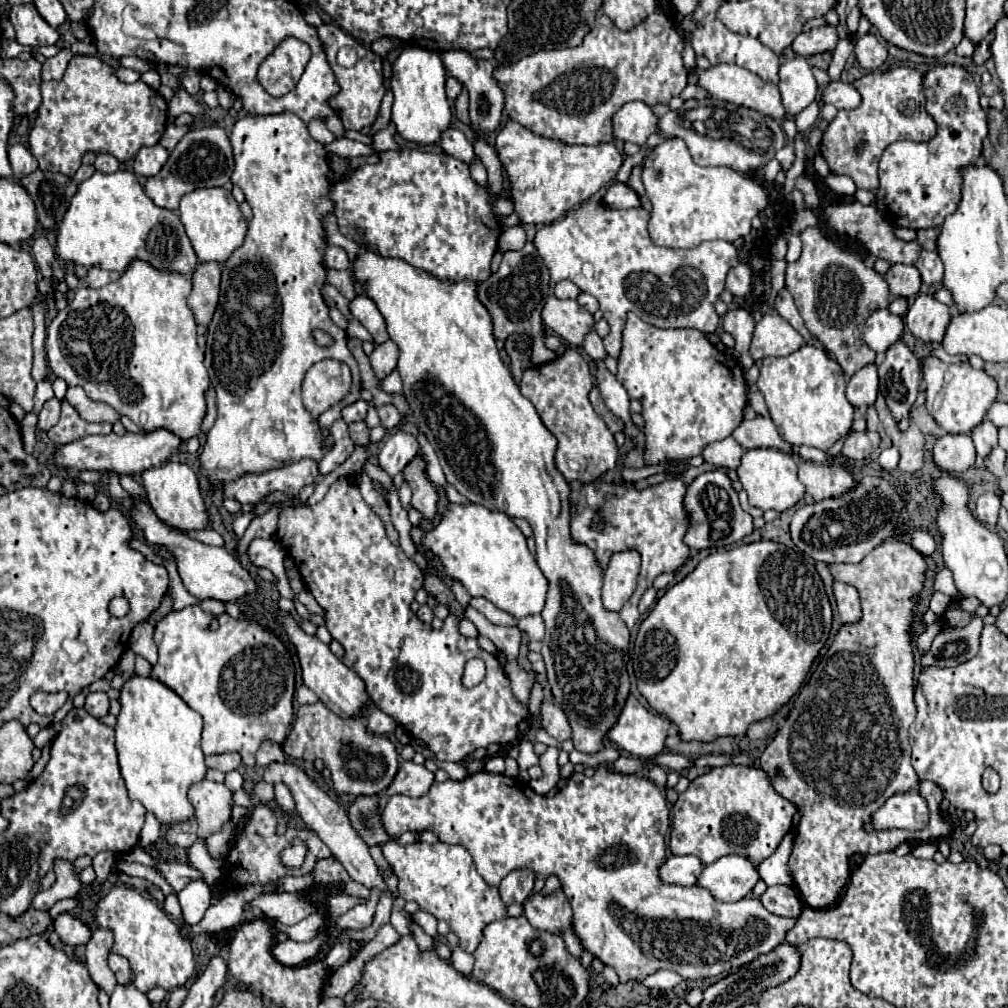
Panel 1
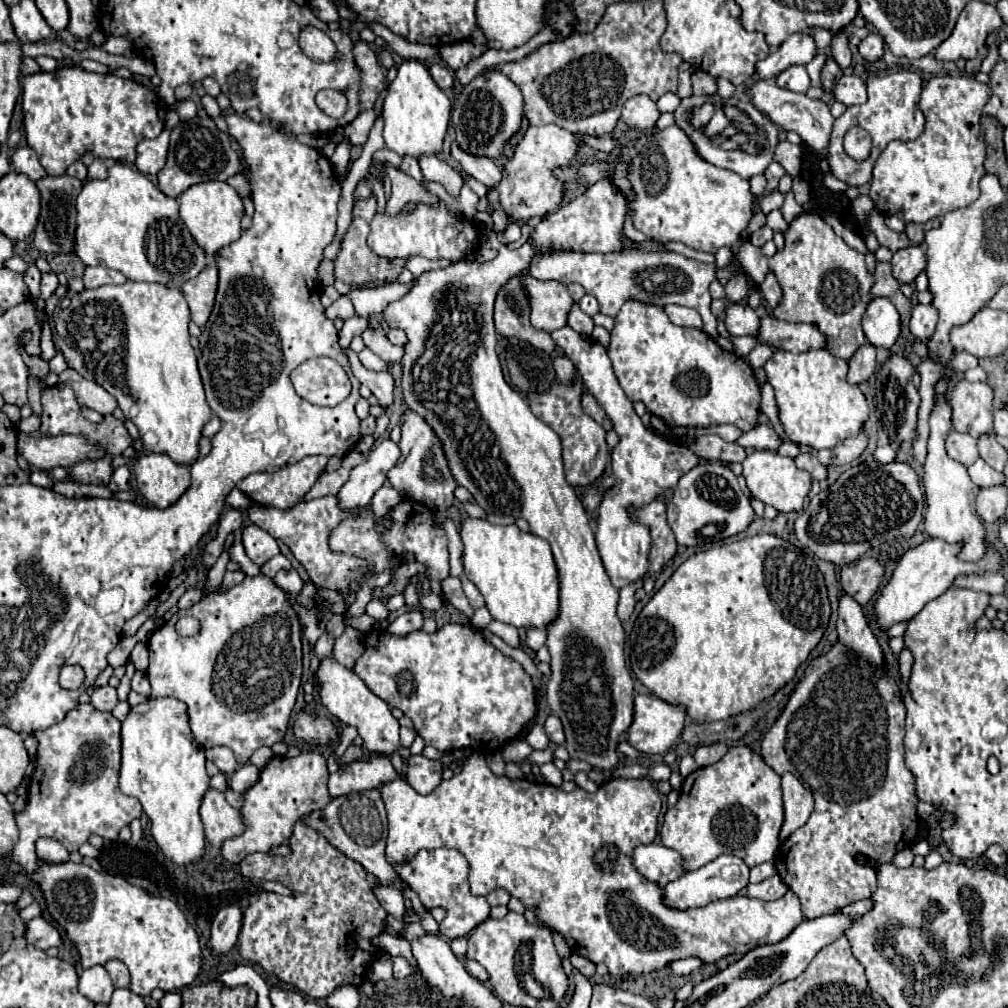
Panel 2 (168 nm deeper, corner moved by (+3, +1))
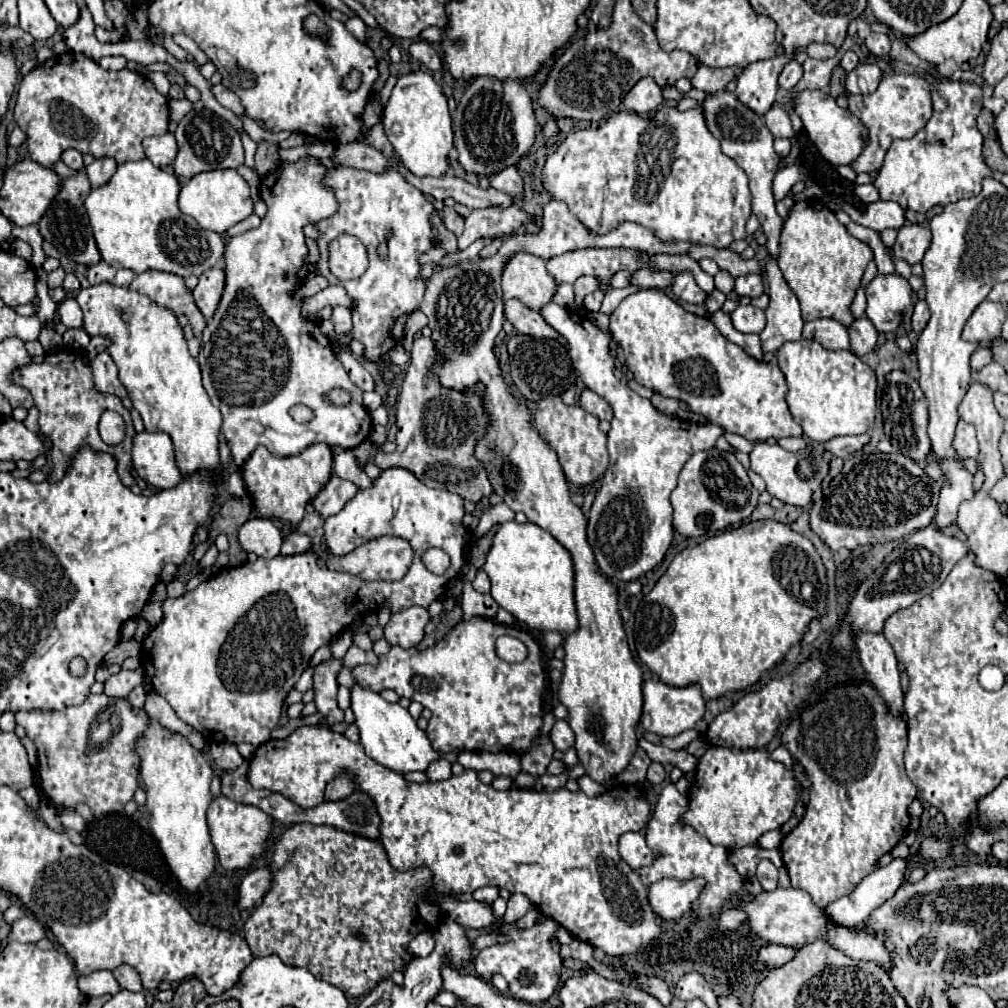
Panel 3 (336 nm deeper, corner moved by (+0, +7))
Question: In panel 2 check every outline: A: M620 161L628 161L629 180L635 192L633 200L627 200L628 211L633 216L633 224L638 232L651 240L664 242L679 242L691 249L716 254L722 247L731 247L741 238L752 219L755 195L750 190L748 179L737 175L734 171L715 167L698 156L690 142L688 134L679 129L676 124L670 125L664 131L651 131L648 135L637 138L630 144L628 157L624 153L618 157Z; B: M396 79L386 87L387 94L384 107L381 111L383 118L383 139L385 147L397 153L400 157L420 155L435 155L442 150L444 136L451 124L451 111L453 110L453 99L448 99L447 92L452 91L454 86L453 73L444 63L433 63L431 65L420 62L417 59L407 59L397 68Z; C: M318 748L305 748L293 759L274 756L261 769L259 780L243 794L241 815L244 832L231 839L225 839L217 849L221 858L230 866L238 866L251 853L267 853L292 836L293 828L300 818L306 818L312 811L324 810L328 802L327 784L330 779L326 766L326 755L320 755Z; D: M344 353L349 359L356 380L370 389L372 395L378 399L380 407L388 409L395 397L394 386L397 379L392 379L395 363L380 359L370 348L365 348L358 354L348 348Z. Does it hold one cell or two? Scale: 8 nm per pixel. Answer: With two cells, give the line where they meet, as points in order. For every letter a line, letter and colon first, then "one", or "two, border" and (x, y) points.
A: one
B: two, border (429, 65), (428, 70), (431, 78), (446, 92)
C: one
D: two, border (357, 354), (358, 359), (370, 370), (380, 371), (387, 369), (393, 371)

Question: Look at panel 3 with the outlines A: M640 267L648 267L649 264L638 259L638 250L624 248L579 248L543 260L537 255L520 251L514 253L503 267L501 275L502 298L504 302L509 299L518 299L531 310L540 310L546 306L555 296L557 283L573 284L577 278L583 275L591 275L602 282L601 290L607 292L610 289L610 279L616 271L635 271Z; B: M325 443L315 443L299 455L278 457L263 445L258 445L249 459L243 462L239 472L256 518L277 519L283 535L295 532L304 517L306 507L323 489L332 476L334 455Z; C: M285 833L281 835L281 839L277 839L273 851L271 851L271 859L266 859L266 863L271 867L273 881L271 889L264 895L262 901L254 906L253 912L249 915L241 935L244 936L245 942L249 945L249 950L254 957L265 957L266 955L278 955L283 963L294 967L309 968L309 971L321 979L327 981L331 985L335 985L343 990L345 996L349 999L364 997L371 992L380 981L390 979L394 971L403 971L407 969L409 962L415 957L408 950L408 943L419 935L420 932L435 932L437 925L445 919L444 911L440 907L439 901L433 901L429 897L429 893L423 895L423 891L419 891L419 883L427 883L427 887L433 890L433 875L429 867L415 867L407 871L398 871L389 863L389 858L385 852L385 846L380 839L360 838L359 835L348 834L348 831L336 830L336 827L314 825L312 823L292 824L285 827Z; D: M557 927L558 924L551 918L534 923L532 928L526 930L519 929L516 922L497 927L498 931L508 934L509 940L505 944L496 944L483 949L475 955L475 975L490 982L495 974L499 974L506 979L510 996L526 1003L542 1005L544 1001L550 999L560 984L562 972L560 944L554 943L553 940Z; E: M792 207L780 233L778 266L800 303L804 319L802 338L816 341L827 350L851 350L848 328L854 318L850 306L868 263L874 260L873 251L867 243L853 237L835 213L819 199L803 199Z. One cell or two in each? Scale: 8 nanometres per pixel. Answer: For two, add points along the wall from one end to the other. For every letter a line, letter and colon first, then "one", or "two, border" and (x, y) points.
A: two, border (546, 260), (546, 270), (557, 282)
B: one
C: one
D: one
E: two, border (804, 322), (814, 318), (830, 317), (848, 327)

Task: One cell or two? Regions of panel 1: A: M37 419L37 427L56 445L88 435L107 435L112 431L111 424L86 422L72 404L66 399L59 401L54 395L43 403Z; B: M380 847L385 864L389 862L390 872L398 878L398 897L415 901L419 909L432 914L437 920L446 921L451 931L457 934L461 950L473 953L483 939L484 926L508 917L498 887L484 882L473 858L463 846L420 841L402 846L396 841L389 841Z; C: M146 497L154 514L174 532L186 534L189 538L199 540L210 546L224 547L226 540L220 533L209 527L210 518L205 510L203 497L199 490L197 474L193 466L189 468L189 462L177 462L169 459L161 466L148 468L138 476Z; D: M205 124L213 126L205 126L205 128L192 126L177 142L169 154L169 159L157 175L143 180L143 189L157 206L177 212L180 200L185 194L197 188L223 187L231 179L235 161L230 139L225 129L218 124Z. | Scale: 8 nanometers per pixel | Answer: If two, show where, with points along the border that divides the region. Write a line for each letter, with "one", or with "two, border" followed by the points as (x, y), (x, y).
A: two, border (61, 401), (58, 420), (46, 432)
B: one
C: two, border (168, 526), (171, 525), (183, 530), (208, 527)
D: one

